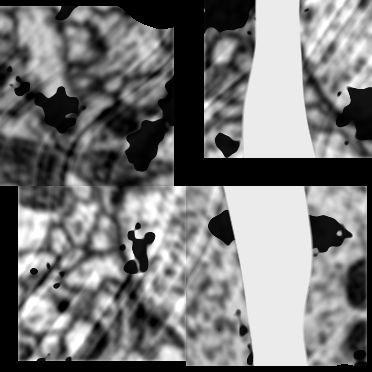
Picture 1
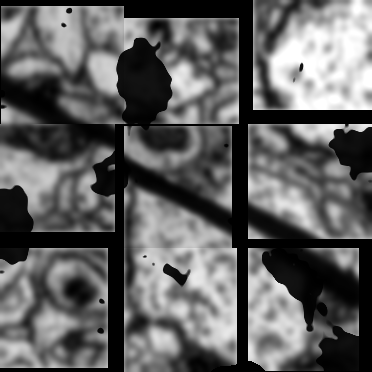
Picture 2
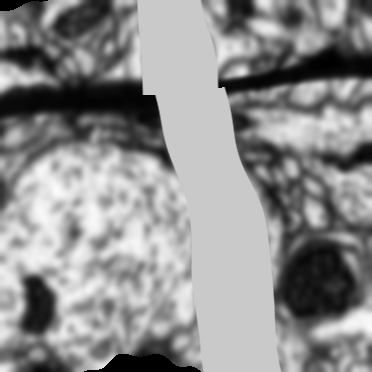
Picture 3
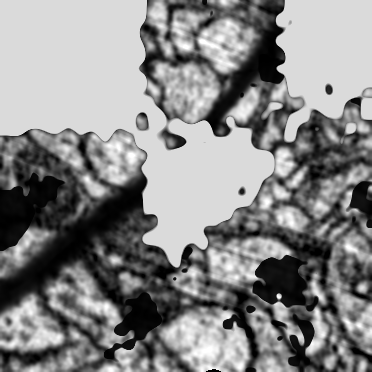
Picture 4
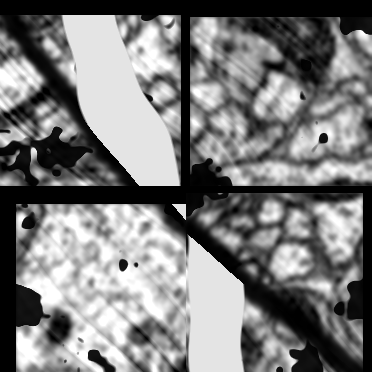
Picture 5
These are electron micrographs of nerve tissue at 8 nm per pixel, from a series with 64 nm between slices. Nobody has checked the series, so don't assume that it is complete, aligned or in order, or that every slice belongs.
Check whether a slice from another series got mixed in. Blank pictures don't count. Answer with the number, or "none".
4

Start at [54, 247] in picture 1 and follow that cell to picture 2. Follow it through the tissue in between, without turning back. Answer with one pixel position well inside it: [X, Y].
[66, 192]

